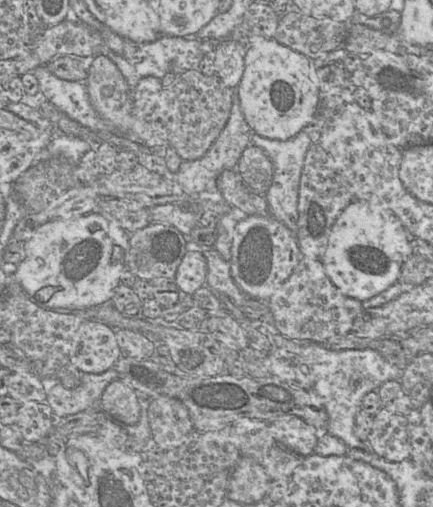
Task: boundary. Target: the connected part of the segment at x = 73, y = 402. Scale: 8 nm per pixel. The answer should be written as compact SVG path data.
M111 368L103 373L82 373L80 385L74 389L65 388L54 381L48 386L46 402L52 409L54 418L63 418L85 410L96 410L100 397L117 372Z

